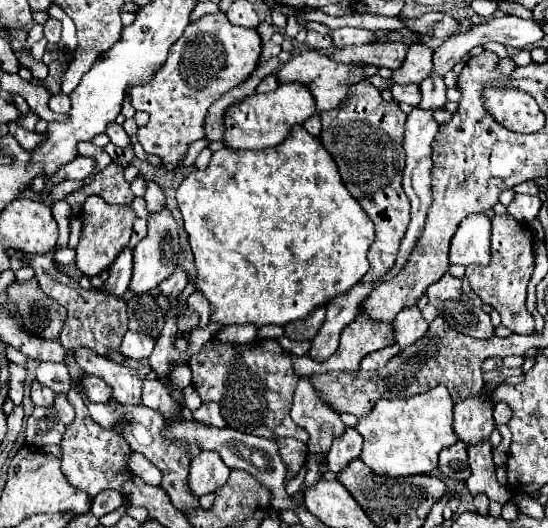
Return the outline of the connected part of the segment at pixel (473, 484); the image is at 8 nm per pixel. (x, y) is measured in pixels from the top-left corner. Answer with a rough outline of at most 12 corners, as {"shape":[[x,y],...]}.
{"shape":[[489,440],[467,446],[471,494],[505,504],[511,492],[495,478]]}

